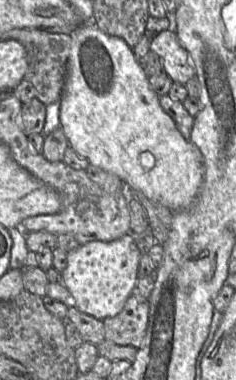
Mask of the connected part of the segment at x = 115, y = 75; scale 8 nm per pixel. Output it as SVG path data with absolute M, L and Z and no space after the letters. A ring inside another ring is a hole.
M86 22L78 27L71 36L71 49L68 59L67 74L63 94L60 99L60 128L65 134L68 144L89 164L101 167L115 173L131 189L142 192L149 199L158 202L172 212L178 212L190 207L196 200L204 179L205 165L200 150L192 142L184 139L176 127L174 120L162 109L159 96L151 89L148 77L142 66L137 62L131 48L122 38L110 36L101 31L93 22Z

